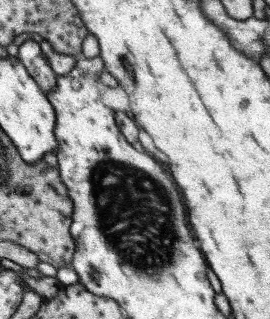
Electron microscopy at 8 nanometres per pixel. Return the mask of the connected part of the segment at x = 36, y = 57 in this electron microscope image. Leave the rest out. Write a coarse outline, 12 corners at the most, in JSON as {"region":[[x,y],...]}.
{"region":[[19,40],[16,58],[47,93],[56,75],[39,44]]}

